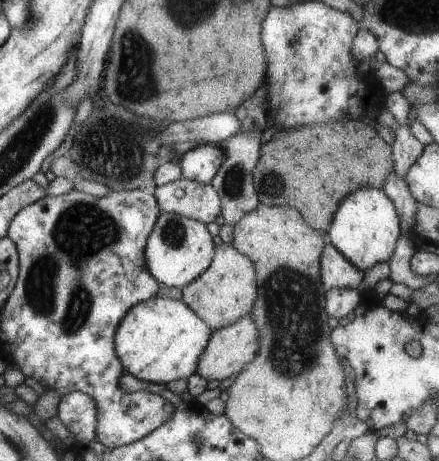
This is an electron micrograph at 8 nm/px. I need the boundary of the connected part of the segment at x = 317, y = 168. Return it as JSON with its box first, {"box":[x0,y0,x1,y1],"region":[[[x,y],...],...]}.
{"box":[253,119,396,234],"region":[[[364,119],[339,120],[326,126],[297,126],[291,130],[278,130],[270,141],[261,146],[259,161],[253,170],[253,185],[261,204],[266,206],[289,206],[290,208],[295,208],[302,215],[304,222],[310,228],[327,234],[331,222],[333,221],[334,213],[336,212],[338,205],[341,203],[341,200],[346,195],[356,191],[357,188],[383,188],[385,180],[393,169],[393,166],[396,165],[393,163],[392,149],[390,145],[385,143],[384,139],[378,135],[378,131],[374,128],[372,123]]]}

